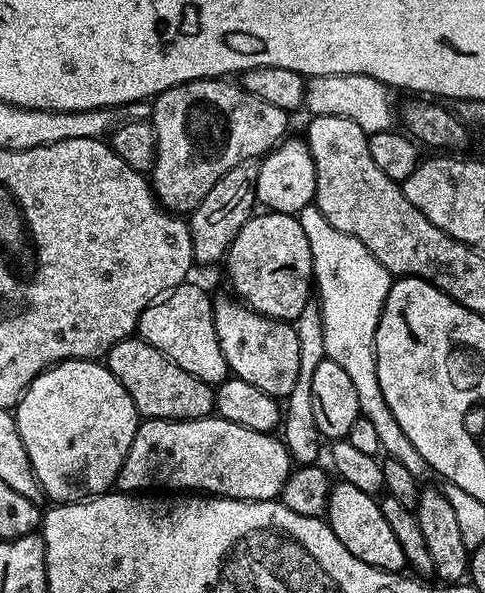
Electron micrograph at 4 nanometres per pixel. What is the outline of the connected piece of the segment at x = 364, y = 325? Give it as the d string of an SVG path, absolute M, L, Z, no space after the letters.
M305 205L296 216L300 227L304 227L304 235L308 235L308 247L312 247L313 284L316 286L316 300L321 305L326 357L332 363L340 363L352 383L356 383L356 391L360 395L360 414L372 419L376 426L382 453L390 459L413 456L412 439L400 431L396 415L388 411L388 403L384 403L384 391L380 391L380 379L376 375L376 327L388 299L392 275L380 263L380 259L376 259L376 255L372 255L372 251L360 243L360 239L344 235L344 231L336 231L336 227L324 219L317 205Z

